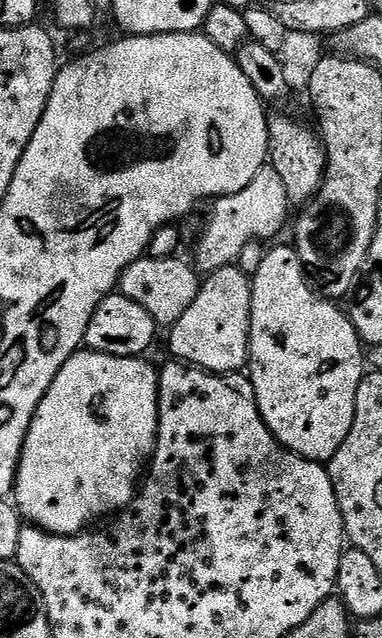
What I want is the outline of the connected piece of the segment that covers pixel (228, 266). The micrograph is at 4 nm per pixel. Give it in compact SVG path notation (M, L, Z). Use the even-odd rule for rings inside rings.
M240 257L222 260L197 281L190 308L174 324L175 349L214 366L217 370L240 368L247 363L254 312L256 275L244 269Z

